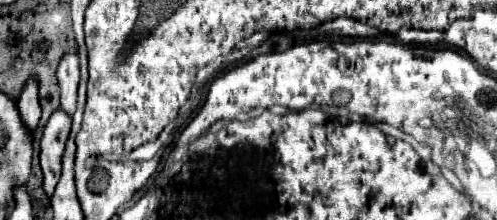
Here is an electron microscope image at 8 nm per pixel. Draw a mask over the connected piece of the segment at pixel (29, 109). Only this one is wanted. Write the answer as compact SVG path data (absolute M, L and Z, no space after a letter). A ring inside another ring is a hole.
M29 80L21 92L21 98L17 102L19 114L21 114L21 122L29 132L35 132L39 118L41 118L41 106L39 106L39 98L37 98L37 82Z

